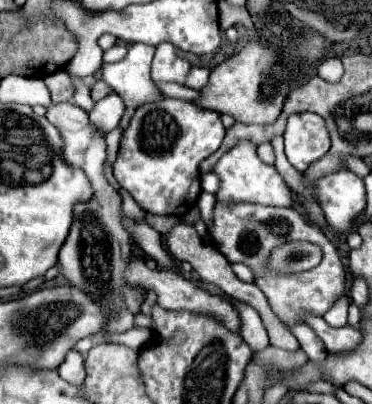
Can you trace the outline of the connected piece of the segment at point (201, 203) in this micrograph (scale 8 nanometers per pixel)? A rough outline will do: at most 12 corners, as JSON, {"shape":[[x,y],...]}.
{"shape":[[201,192],[197,201],[201,217],[207,225],[208,234],[204,239],[210,241],[215,195]]}

